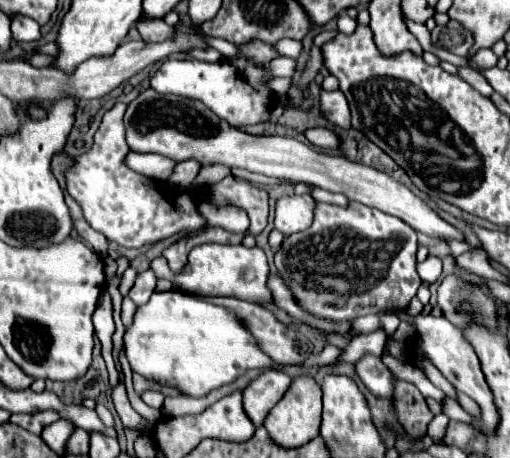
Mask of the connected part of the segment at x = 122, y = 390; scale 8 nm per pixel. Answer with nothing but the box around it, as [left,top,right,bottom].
[112,380,146,434]

